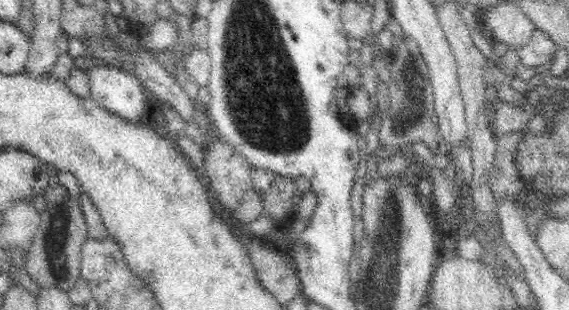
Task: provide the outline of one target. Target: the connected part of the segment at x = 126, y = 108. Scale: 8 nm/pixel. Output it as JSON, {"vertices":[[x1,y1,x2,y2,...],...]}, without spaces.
{"vertices":[[111,66,84,70,90,78,91,99,108,113,128,122,139,123,147,108,147,95,132,74]]}

